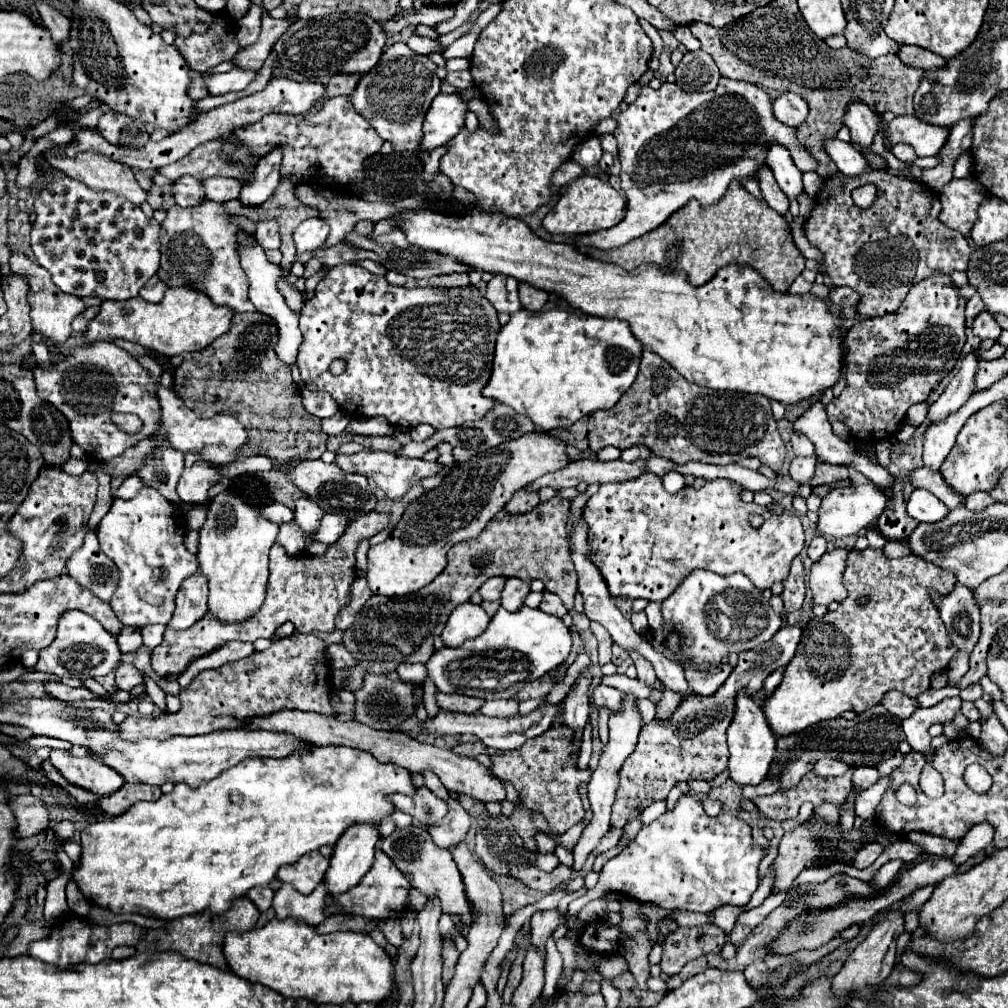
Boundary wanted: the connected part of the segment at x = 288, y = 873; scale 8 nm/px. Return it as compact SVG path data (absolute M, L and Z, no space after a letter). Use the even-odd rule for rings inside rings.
M312 852L302 856L292 866L282 866L278 870L278 878L286 884L292 884L298 892L310 894L322 882L328 864L328 858L324 858L320 852Z

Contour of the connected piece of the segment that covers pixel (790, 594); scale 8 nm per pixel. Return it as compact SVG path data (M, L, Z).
M796 556L792 562L790 576L784 580L784 592L780 594L784 602L784 612L800 610L806 596L806 574L804 574L804 562L802 556Z

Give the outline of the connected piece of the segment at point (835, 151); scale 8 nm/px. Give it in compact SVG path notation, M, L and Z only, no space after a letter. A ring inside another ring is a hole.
M834 138L834 140L828 140L824 144L824 148L832 156L832 160L836 162L836 166L842 174L860 176L864 172L872 172L872 166L868 164L868 158L862 152L858 152L852 144L846 144L846 142Z

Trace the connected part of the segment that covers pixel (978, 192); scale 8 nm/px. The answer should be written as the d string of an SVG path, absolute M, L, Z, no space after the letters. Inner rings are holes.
M974 178L952 180L940 192L942 212L938 218L948 228L958 230L966 236L978 218L978 208L982 200L984 200L984 186L980 186L978 180Z

